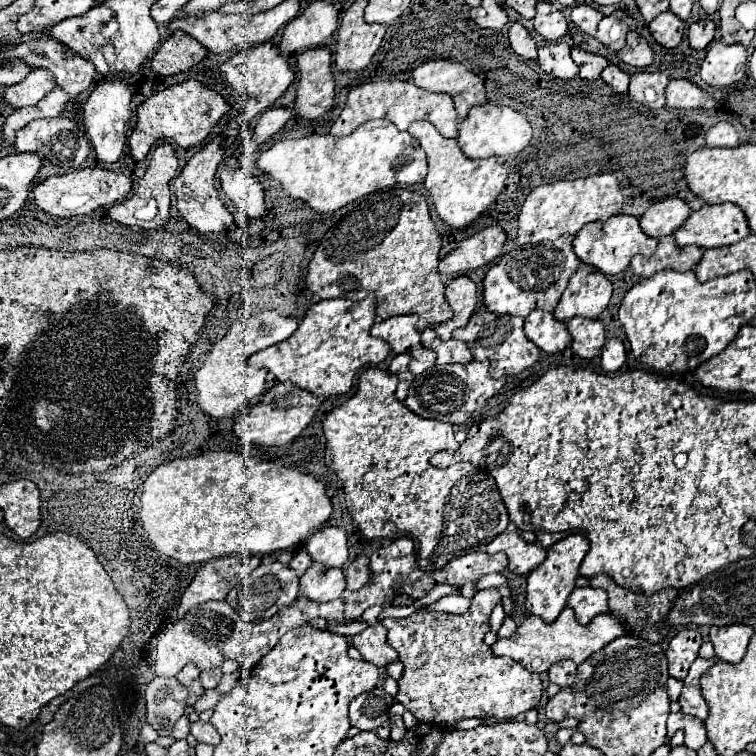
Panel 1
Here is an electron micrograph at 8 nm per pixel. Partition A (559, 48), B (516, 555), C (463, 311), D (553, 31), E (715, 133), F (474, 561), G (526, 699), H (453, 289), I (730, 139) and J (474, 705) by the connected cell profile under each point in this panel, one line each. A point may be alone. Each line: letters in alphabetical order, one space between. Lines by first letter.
A
B
C H
D
E I
F
G J

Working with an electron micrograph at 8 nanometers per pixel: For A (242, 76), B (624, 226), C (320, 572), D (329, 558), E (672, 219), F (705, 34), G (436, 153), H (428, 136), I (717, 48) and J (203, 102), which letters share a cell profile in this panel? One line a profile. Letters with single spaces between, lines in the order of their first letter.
A
B
C
D
E
F
G H
I
J

